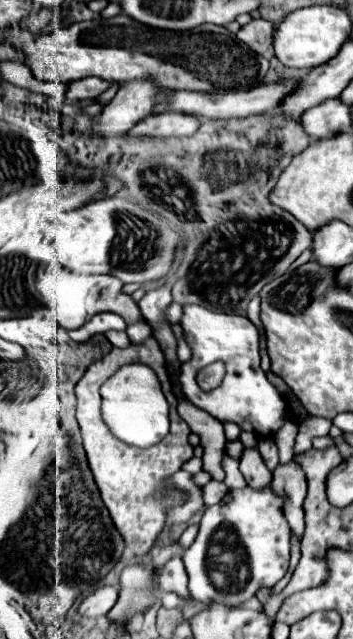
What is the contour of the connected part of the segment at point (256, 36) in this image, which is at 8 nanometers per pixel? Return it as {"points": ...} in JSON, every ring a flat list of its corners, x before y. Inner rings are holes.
{"points":[[265,18,251,20,249,24,241,26,241,30,237,32,237,40,245,42,253,52,257,52,261,56,267,56,273,50,271,20,265,20]]}

